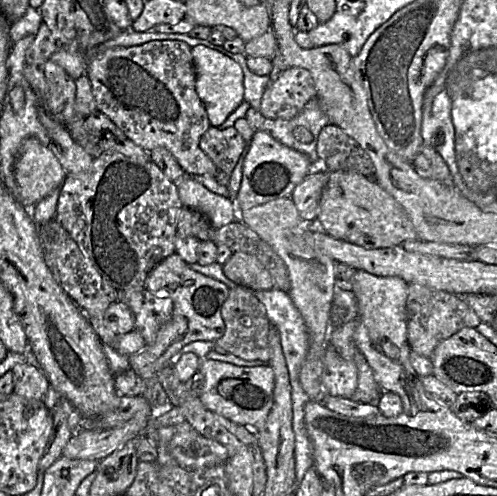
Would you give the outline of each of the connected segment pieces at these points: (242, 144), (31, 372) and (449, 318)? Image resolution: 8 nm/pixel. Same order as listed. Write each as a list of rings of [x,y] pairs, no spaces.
[[[211,126],[199,141],[200,148],[218,170],[227,174],[234,170],[247,145],[248,143],[233,126],[224,129]]]
[[[28,363],[16,364],[12,369],[13,392],[28,399],[43,400],[49,381],[40,368]]]
[[[409,284],[407,301],[407,339],[412,351],[430,357],[443,340],[465,327],[476,328],[481,322],[462,296],[435,290],[420,284]]]

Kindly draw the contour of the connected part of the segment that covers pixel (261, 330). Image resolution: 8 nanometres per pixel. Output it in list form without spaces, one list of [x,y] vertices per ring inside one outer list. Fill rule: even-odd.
[[[240,285],[230,289],[222,305],[221,315],[225,324],[225,332],[221,338],[215,341],[217,346],[243,360],[264,362],[270,360],[269,331],[271,323],[267,317],[265,306],[250,289]]]

